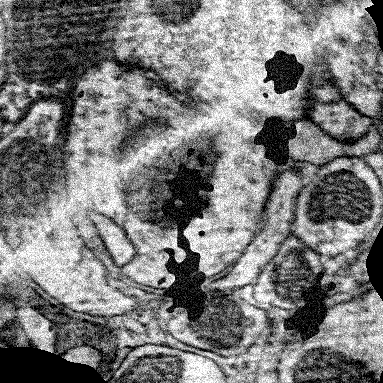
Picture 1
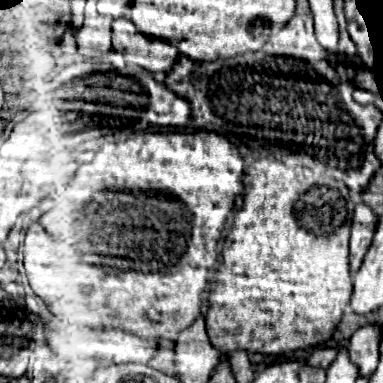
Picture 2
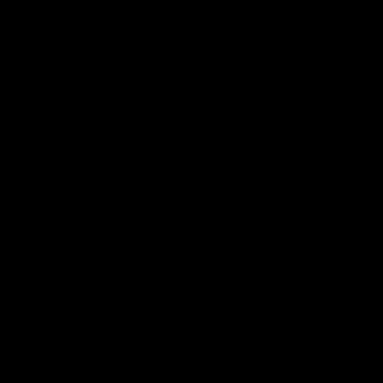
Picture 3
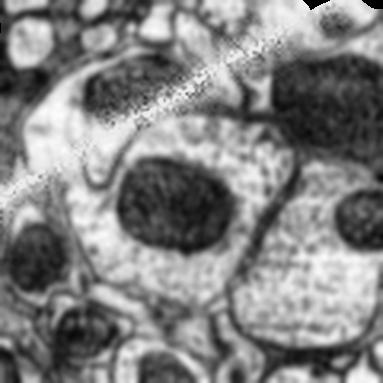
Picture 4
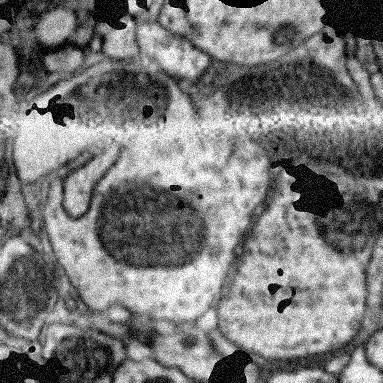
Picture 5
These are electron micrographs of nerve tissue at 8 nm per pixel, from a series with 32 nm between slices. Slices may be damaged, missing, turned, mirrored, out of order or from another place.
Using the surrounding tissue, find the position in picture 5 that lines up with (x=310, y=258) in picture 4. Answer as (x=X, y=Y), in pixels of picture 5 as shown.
(x=295, y=266)

